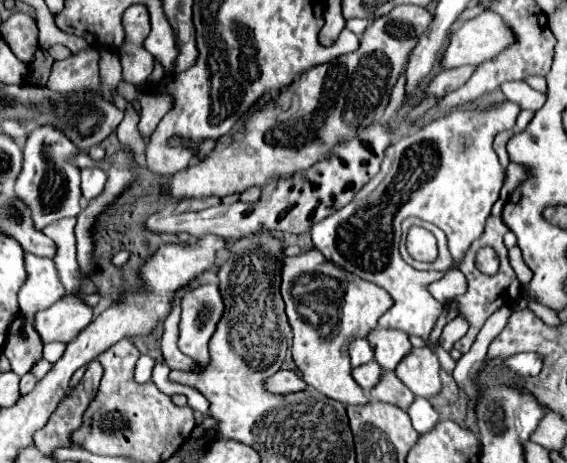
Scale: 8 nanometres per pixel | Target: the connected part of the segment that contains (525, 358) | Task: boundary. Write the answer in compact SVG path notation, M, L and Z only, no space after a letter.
M518 353L518 355L512 355L508 359L504 359L504 367L508 367L508 371L540 371L540 361L538 361L538 355L534 353Z

